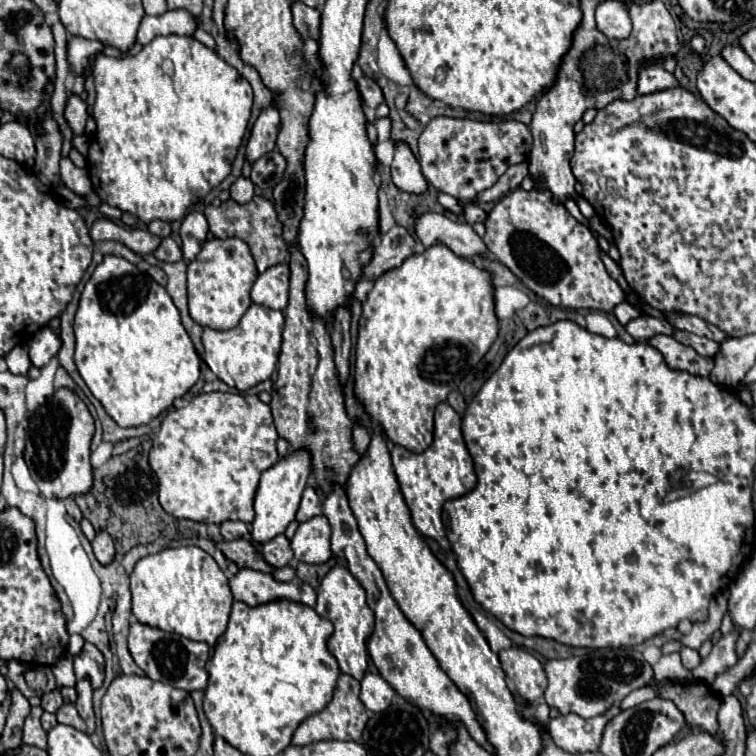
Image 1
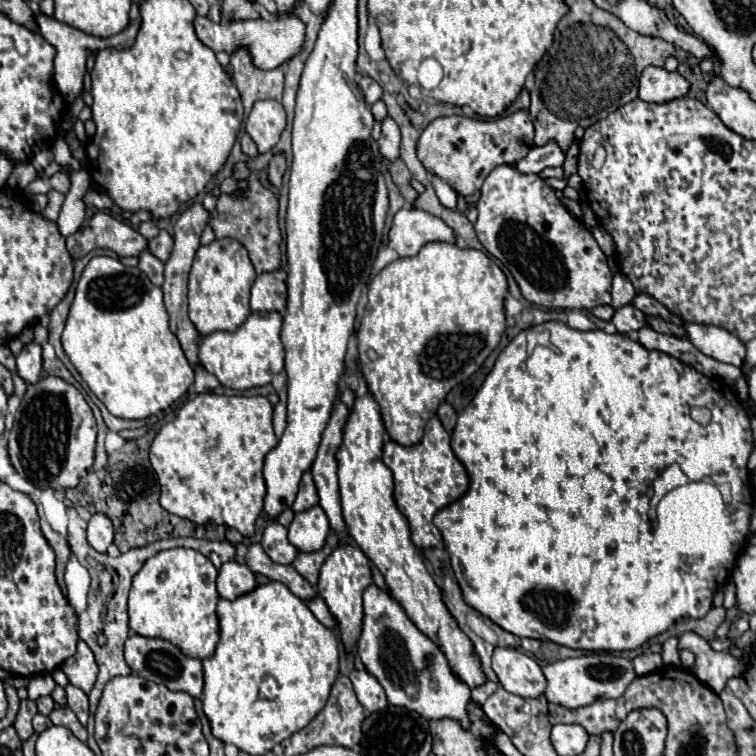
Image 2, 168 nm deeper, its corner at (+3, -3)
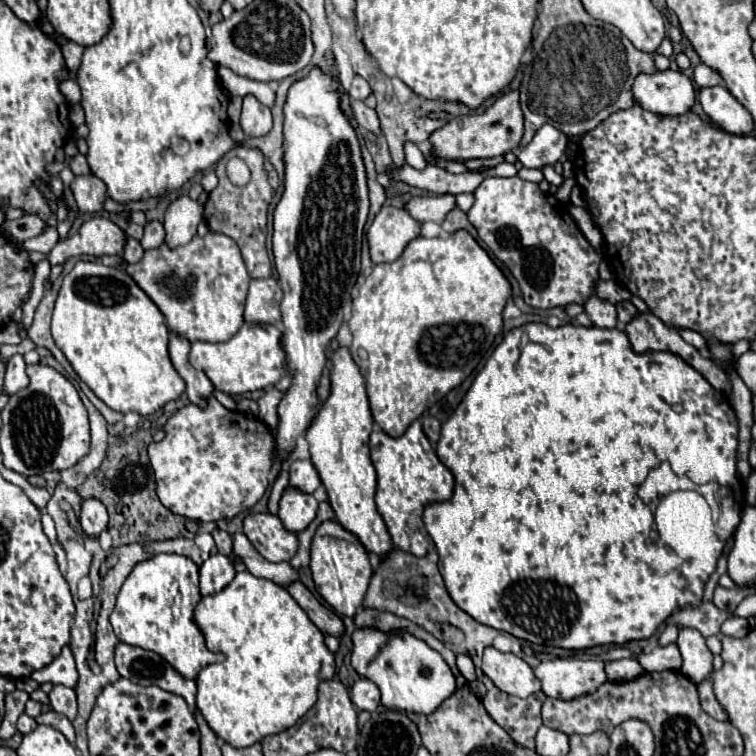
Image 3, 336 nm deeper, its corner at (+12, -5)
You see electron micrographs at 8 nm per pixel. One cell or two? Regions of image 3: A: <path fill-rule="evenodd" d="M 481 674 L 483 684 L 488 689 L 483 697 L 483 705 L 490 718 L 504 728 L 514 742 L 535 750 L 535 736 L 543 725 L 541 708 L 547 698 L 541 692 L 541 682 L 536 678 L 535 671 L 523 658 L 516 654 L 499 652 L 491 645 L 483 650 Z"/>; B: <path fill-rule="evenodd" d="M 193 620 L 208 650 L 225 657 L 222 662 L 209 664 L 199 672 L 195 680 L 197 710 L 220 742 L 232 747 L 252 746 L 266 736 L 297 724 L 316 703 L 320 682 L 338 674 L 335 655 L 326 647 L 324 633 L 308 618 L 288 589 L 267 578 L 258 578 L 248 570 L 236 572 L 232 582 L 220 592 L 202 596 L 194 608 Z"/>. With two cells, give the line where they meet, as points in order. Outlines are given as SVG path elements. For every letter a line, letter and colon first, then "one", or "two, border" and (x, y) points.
A: two, border (482, 676), (486, 676), (503, 691), (518, 697), (526, 697), (535, 691), (540, 691)
B: one

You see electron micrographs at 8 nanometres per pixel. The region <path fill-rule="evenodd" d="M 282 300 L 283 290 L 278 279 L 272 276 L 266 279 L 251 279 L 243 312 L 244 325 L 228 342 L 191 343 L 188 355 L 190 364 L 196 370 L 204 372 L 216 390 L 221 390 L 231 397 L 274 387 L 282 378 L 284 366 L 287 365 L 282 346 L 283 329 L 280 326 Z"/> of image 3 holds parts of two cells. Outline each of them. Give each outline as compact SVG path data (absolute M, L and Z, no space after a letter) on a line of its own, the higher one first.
M272 276L266 279L251 279L243 318L251 324L280 324L280 304L283 290L278 279Z
M280 324L244 325L228 342L194 342L191 343L188 361L208 376L216 390L233 397L246 392L267 390L274 387L282 378L284 366L287 365L286 353L282 346L283 329Z

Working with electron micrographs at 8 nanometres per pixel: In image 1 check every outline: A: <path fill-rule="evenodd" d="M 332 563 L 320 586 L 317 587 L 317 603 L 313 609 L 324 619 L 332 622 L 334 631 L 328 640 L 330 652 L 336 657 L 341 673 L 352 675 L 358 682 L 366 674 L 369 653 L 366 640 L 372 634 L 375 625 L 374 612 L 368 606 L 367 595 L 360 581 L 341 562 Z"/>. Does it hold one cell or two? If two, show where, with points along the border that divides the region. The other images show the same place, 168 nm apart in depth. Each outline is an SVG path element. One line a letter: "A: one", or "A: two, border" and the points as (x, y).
A: one

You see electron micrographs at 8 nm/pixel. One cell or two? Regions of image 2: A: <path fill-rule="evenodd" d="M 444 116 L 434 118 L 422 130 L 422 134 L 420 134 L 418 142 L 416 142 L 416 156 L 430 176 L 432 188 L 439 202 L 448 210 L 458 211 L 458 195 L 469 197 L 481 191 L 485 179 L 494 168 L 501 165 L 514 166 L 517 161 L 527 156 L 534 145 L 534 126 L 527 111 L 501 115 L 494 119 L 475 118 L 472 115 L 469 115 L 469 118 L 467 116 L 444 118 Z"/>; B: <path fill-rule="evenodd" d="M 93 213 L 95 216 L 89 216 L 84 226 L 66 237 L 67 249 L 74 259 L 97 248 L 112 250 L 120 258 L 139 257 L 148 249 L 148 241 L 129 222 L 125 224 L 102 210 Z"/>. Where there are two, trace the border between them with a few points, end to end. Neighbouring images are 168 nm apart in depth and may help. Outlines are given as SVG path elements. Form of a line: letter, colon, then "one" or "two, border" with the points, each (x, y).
A: two, border (430, 177), (434, 174), (446, 182), (458, 194)
B: one

